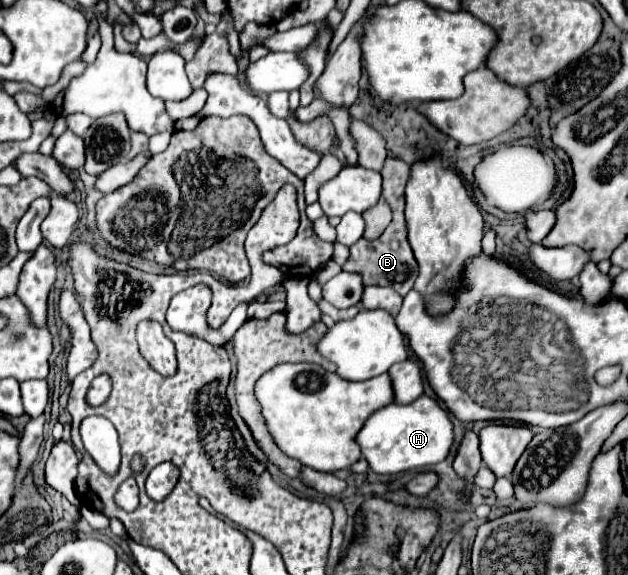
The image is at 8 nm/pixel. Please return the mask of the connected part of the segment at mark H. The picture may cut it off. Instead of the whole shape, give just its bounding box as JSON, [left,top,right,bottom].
[356,395,454,473]

